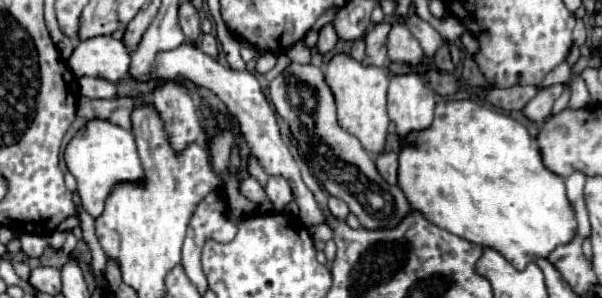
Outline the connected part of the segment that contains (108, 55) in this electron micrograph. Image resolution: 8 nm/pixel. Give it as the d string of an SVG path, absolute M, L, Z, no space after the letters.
M111 36L87 38L85 42L79 42L67 58L67 66L73 70L75 78L95 76L109 82L129 80L129 62L131 56L123 42L113 40Z

